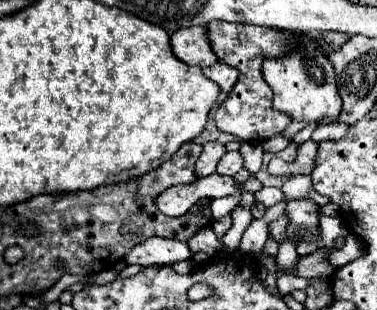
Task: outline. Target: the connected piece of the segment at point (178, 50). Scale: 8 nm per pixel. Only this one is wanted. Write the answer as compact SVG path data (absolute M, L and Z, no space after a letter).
M204 26L184 28L184 30L170 34L170 46L172 46L174 56L188 66L202 66L204 68L204 66L212 66L218 62L212 48L210 48Z

